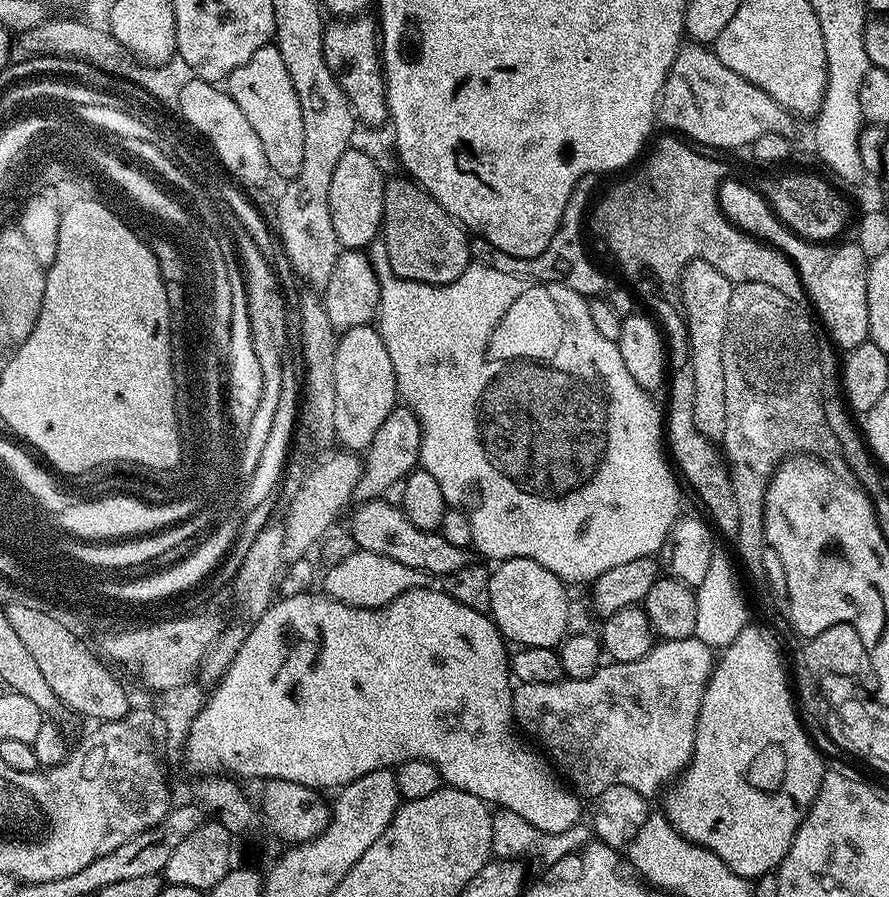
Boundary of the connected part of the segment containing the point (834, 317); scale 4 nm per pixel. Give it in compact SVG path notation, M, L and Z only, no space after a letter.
M854 242L841 243L838 247L836 260L824 268L824 280L820 280L820 288L816 288L816 297L810 301L819 317L824 331L837 349L847 350L854 346L862 346L869 339L868 327L870 326L870 310L866 306L866 282L868 281L868 257L862 254L862 250Z

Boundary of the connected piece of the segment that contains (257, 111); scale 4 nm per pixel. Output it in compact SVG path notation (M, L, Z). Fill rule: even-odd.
M275 43L262 46L262 50L257 50L238 70L231 72L226 91L238 102L238 110L246 114L250 126L254 126L272 173L280 178L296 176L298 170L302 170L302 106L298 106L294 82L290 82L286 62L282 62L282 54Z

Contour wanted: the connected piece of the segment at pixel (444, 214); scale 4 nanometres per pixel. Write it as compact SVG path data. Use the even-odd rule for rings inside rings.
M389 179L384 185L382 251L398 278L423 284L449 284L468 269L474 252L468 248L469 233L425 188L415 180Z

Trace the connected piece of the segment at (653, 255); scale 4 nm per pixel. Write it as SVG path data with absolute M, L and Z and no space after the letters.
M664 135L668 136L662 137L653 146L643 168L638 169L633 176L626 177L621 184L614 185L601 198L600 205L598 200L594 208L596 228L600 231L601 238L608 243L608 248L624 271L625 278L631 282L626 281L631 289L638 296L640 294L650 308L658 306L658 298L670 296L670 281L675 280L675 272L681 267L681 263L691 257L704 257L704 260L716 264L716 268L724 269L728 276L735 277L735 281L760 280L763 285L774 286L774 290L786 294L786 298L792 301L805 302L804 283L801 282L792 259L777 248L755 240L725 218L718 202L718 190L728 174L723 162L696 149L677 135Z

